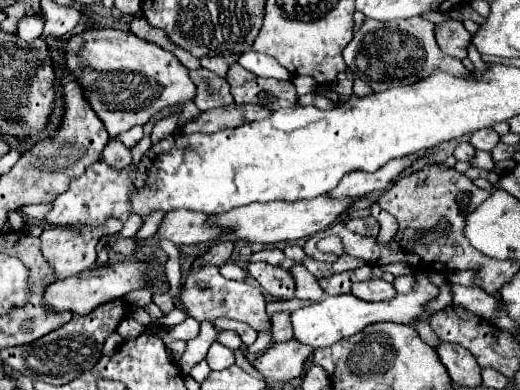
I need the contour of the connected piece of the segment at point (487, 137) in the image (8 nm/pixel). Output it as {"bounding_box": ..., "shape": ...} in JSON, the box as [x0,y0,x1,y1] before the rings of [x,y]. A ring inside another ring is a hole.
{"bounding_box":[469,129,499,151],"shape":[[[479,129],[469,137],[469,143],[475,149],[483,149],[483,151],[491,151],[493,145],[499,143],[499,135],[493,129]]]}

